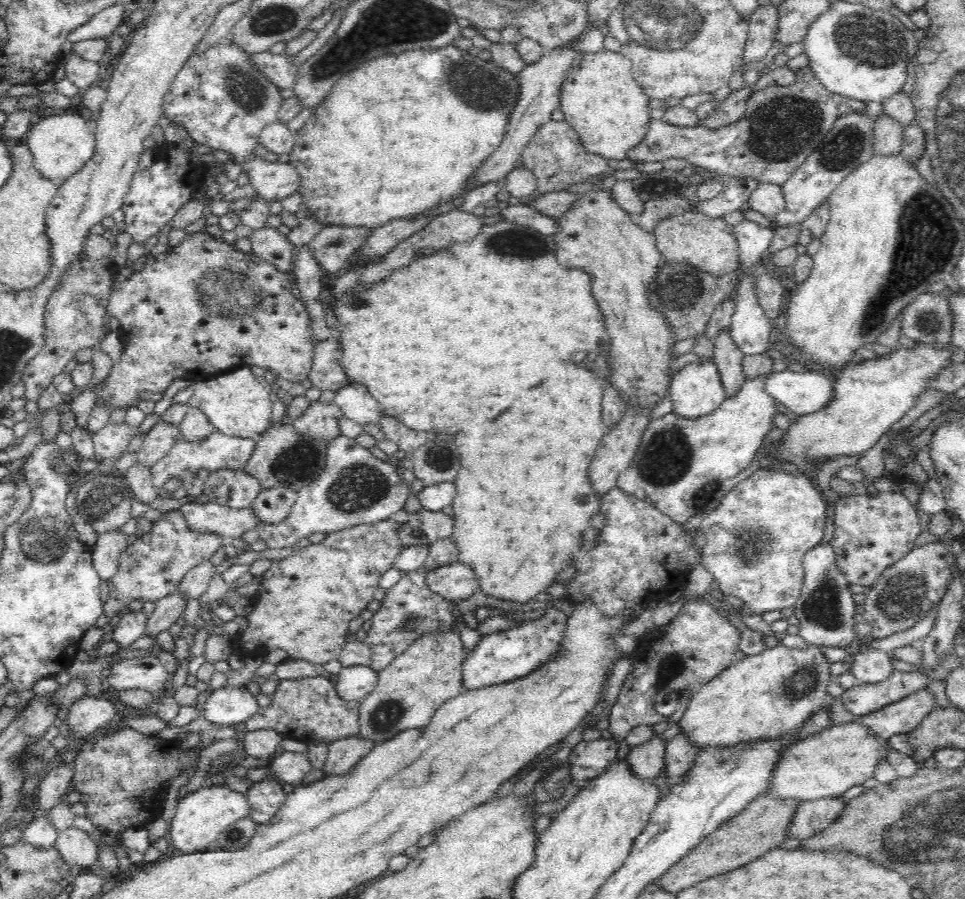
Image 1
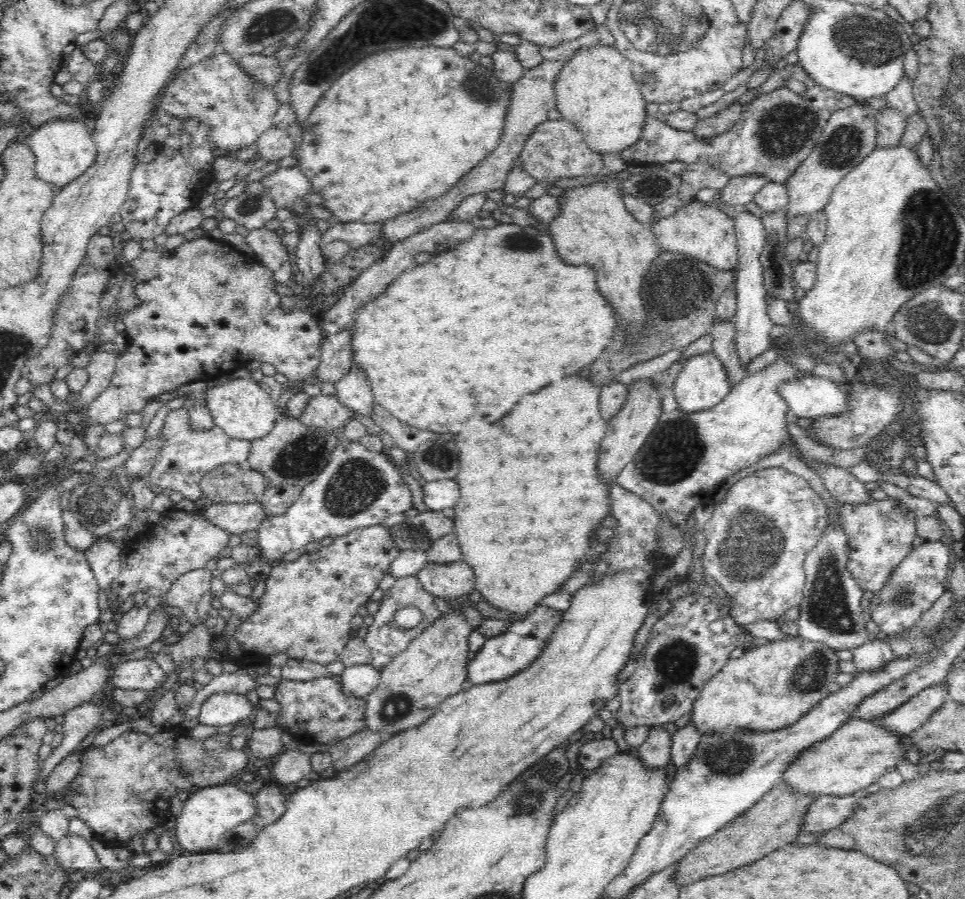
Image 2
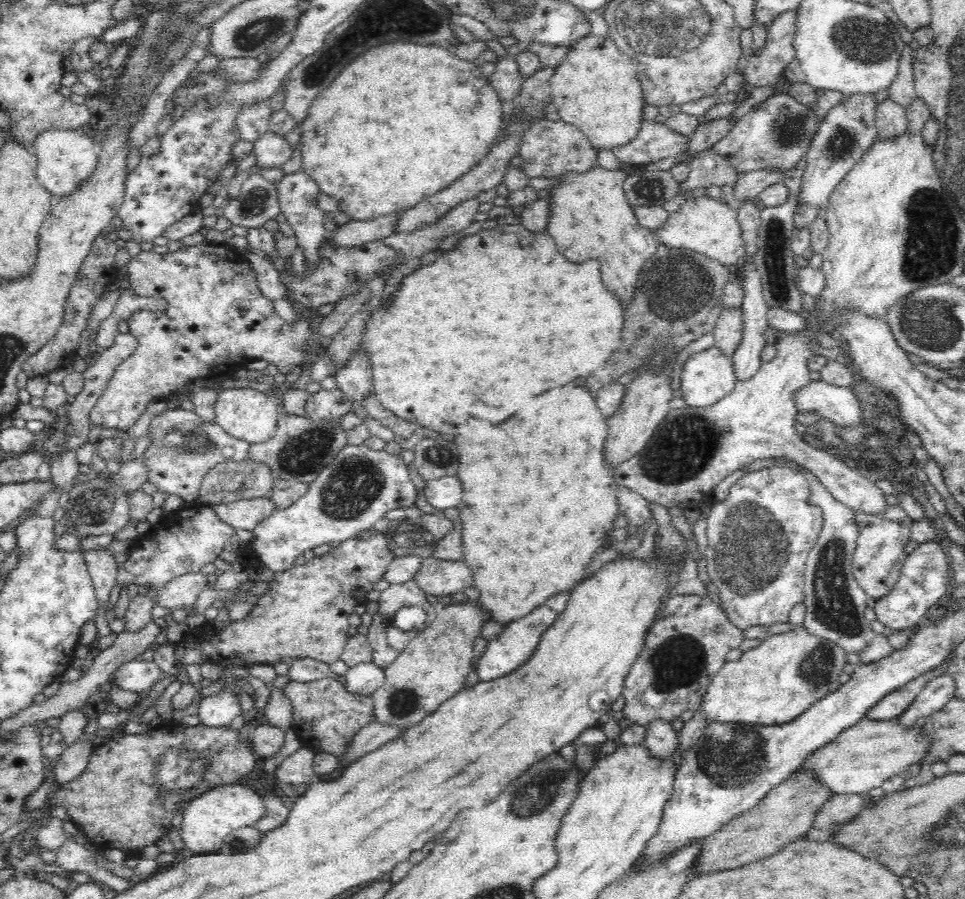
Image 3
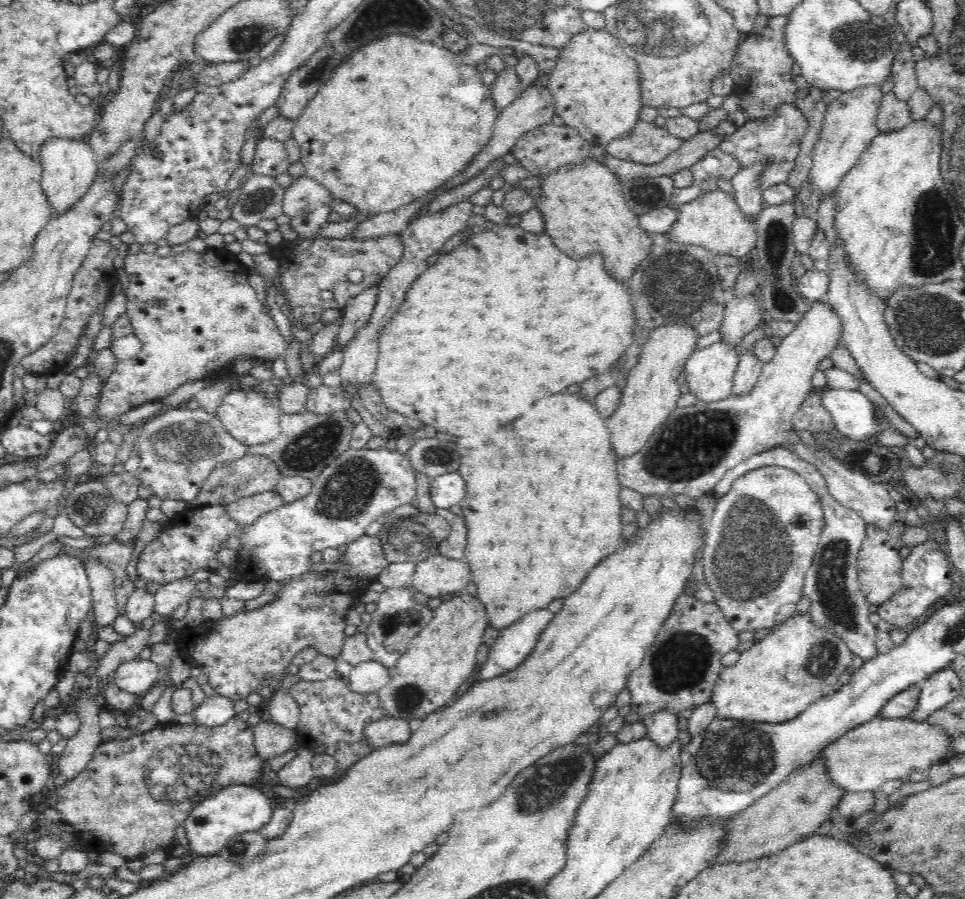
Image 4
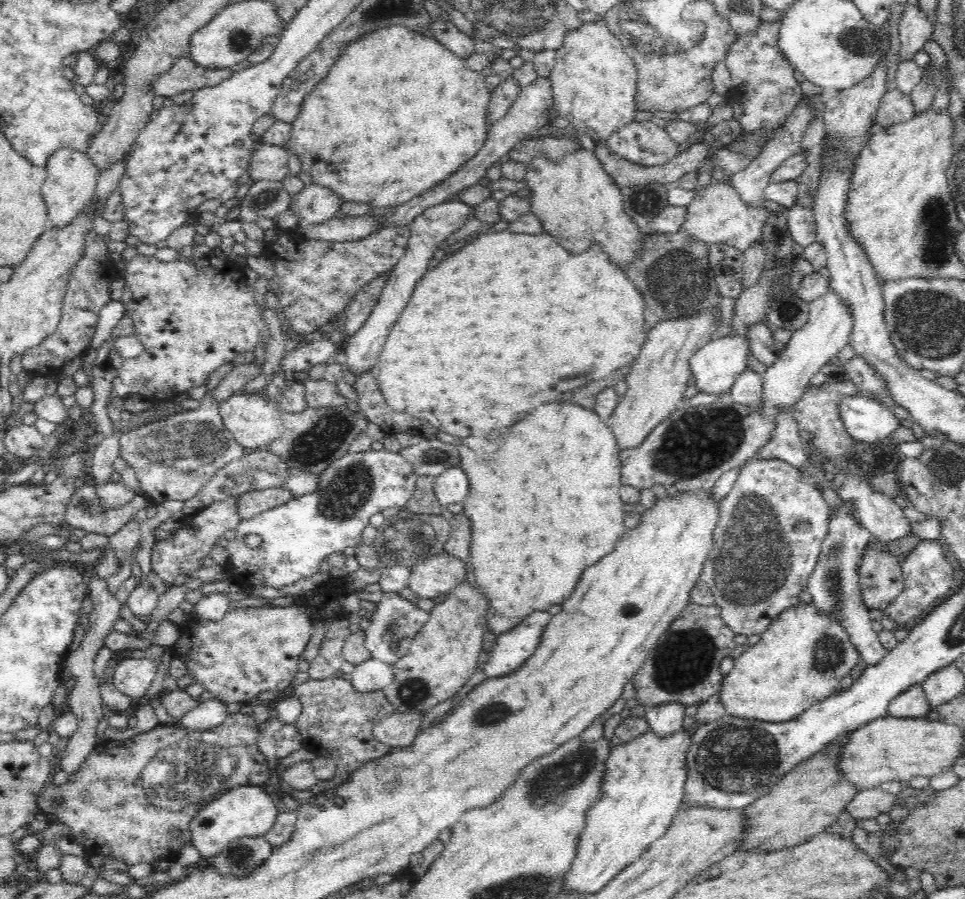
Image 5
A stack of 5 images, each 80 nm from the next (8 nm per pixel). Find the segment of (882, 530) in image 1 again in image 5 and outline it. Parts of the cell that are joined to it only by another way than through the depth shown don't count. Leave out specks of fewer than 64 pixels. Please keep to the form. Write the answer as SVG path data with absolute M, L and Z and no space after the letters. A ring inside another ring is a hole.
M871 536L862 552L858 568L859 585L864 602L870 609L883 609L903 590L901 563L887 550L889 542Z

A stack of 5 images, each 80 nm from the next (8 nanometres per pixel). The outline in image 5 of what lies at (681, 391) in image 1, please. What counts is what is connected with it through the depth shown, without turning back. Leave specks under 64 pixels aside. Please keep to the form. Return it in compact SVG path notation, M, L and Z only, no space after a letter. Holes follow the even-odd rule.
M727 336L710 341L693 354L688 363L698 392L726 394L748 364L748 339Z

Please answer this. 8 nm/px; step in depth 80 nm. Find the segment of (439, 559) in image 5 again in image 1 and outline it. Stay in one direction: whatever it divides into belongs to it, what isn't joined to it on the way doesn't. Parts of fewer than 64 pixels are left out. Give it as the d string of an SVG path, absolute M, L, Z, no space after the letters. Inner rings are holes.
M459 560L424 573L428 588L449 601L468 600L479 591L474 569Z

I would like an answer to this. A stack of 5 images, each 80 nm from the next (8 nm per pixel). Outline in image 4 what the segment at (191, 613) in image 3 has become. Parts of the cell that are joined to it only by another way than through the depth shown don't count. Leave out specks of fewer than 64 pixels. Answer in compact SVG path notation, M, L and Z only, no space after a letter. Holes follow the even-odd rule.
M182 576L176 578L172 582L163 584L155 593L155 606L156 614L164 614L168 616L172 614L181 604L186 604L188 600L193 598L195 593L196 584L199 580L194 579L192 576Z

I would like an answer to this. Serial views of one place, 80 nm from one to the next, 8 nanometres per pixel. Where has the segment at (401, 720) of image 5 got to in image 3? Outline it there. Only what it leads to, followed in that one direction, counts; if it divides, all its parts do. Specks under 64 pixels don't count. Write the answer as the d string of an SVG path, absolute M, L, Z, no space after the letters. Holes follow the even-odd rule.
M372 721L368 726L364 726L364 728L358 730L358 733L353 736L342 755L336 756L338 764L340 764L342 768L346 768L364 755L378 750L378 748L381 748L386 742L398 738L400 732L402 732L402 730L395 728L395 726Z

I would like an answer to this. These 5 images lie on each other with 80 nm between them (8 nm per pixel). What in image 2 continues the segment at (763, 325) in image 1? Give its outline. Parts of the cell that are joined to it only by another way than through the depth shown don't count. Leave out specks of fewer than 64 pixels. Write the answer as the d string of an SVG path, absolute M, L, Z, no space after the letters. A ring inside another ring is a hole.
M737 214L735 218L735 234L738 237L739 256L737 259L735 284L736 289L736 314L733 324L736 332L736 348L739 352L740 360L744 366L746 362L754 360L769 349L772 337L770 333L774 322L767 313L768 303L766 303L766 288L764 273L761 266L761 256L766 248L767 235L763 220L754 214Z

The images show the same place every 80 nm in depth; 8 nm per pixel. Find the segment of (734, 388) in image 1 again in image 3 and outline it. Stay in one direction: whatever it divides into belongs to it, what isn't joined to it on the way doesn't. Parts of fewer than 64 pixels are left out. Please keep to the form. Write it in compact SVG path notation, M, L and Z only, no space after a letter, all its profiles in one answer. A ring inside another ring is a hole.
M724 309L712 330L716 347L722 355L732 359L743 334L742 309Z

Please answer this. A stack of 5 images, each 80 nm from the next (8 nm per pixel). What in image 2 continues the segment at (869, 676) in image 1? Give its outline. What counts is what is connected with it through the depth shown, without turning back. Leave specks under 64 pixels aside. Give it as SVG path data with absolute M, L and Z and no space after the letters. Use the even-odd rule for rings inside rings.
M873 636L862 646L852 650L852 662L856 667L855 676L882 672L894 660L891 646L879 636Z

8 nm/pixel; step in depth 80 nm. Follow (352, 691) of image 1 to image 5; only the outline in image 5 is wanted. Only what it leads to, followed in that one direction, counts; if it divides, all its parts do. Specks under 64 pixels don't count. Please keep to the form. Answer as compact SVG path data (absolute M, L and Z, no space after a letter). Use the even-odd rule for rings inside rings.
M372 658L356 665L354 671L348 676L353 688L360 693L384 689L393 682L393 679L391 666Z

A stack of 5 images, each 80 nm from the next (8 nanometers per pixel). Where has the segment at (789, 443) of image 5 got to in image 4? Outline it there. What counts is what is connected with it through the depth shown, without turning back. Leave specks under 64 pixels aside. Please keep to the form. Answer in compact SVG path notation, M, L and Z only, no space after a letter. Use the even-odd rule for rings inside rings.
M782 447L755 454L747 462L732 468L716 484L713 496L719 499L730 490L734 480L750 472L750 470L764 468L764 466L782 466L785 469L800 473L800 476L806 479L812 491L818 495L820 505L822 505L824 528L803 584L804 596L810 598L810 611L808 612L810 622L817 627L832 631L836 637L840 637L848 645L848 649L854 655L860 656L865 661L874 658L878 655L875 645L877 630L876 625L868 619L868 615L871 613L868 609L870 604L866 595L862 592L856 566L858 552L862 542L864 542L864 536L866 536L865 520L856 511L842 506L829 493L824 477L818 473L816 468L799 460L794 453L790 453L788 449L782 449Z

